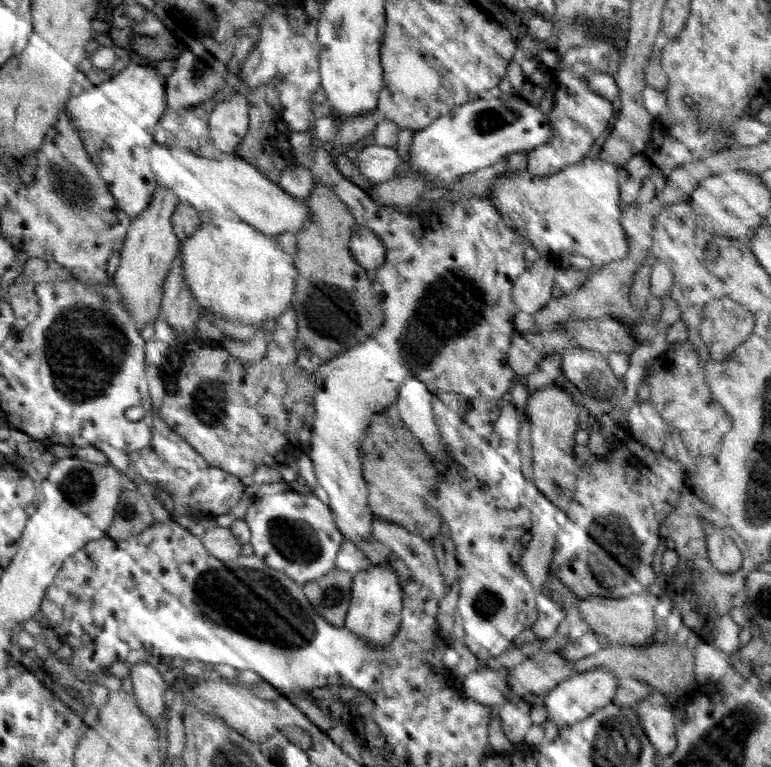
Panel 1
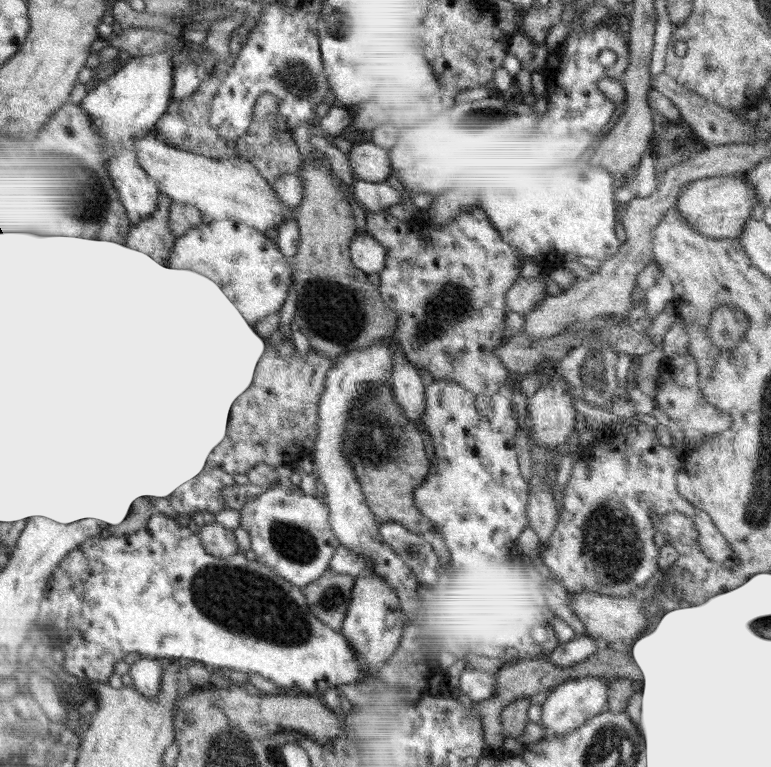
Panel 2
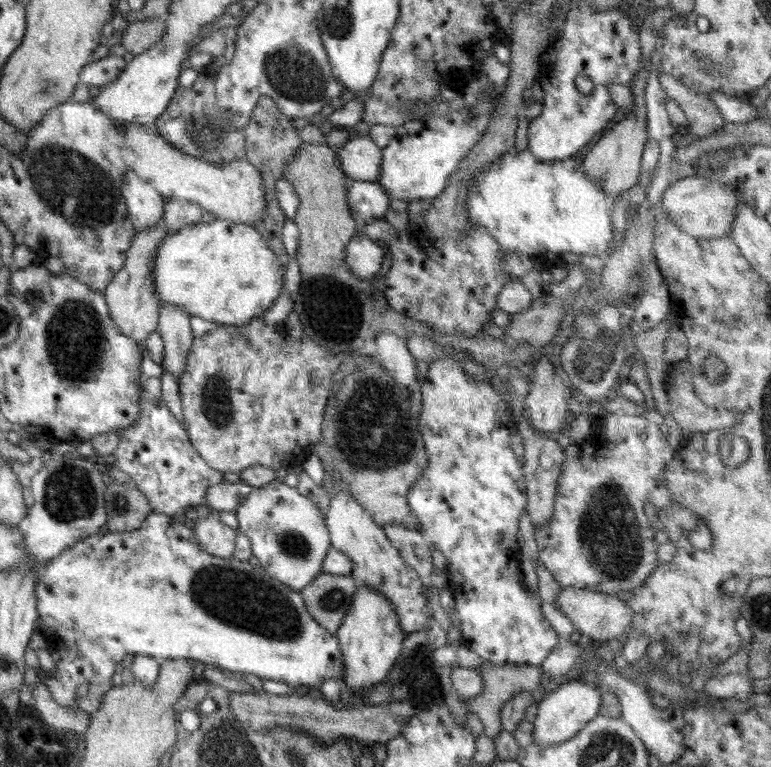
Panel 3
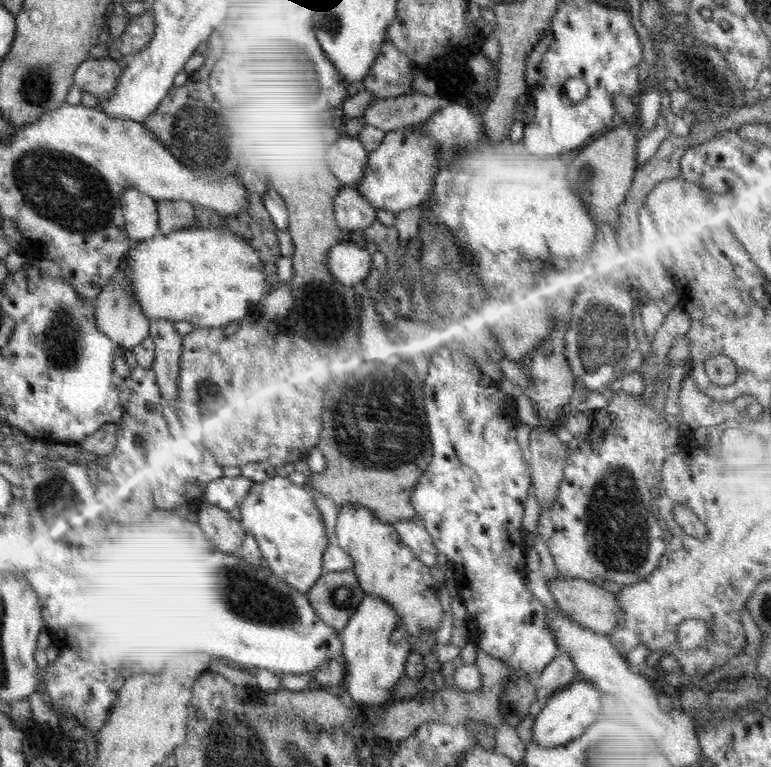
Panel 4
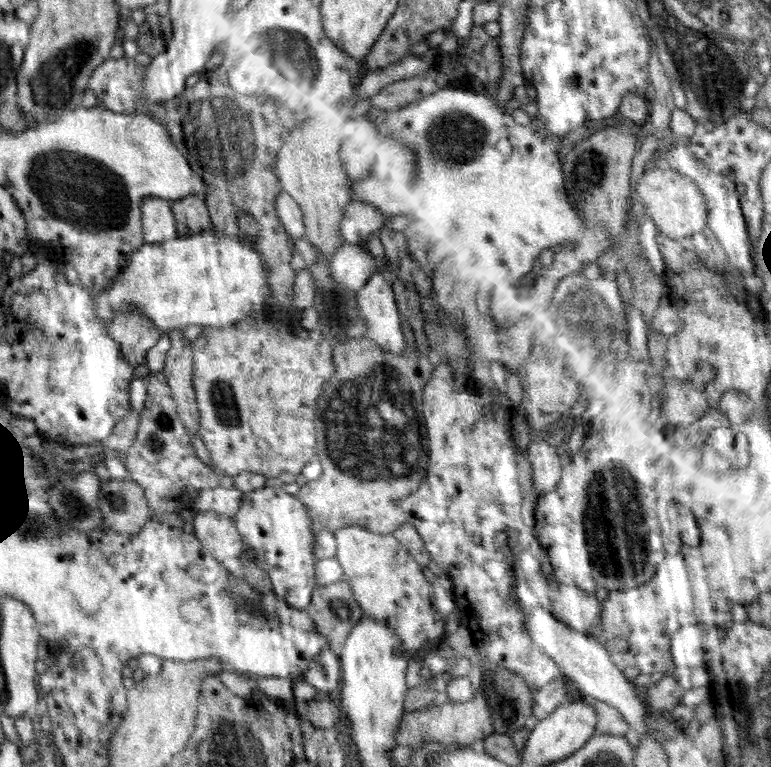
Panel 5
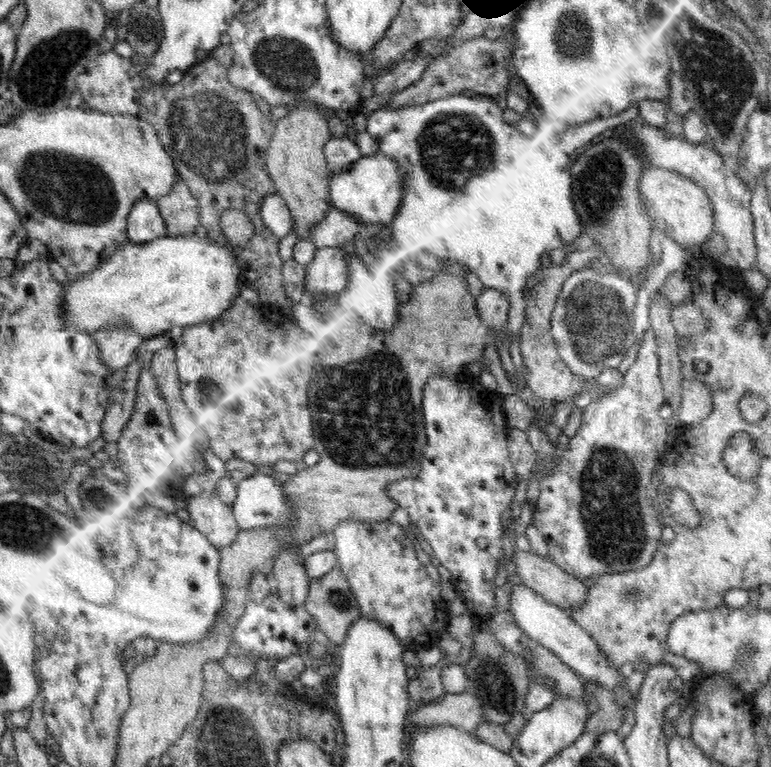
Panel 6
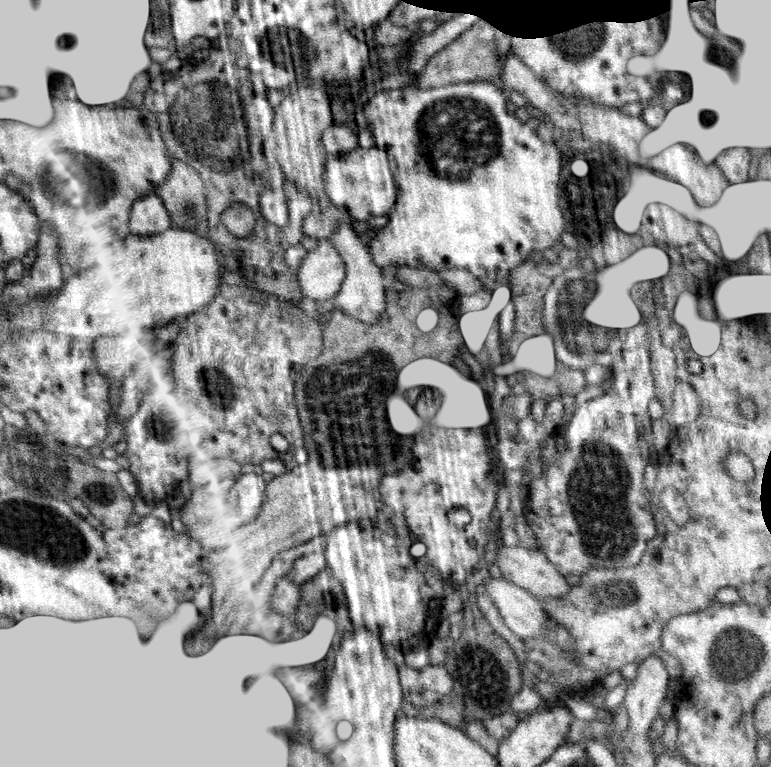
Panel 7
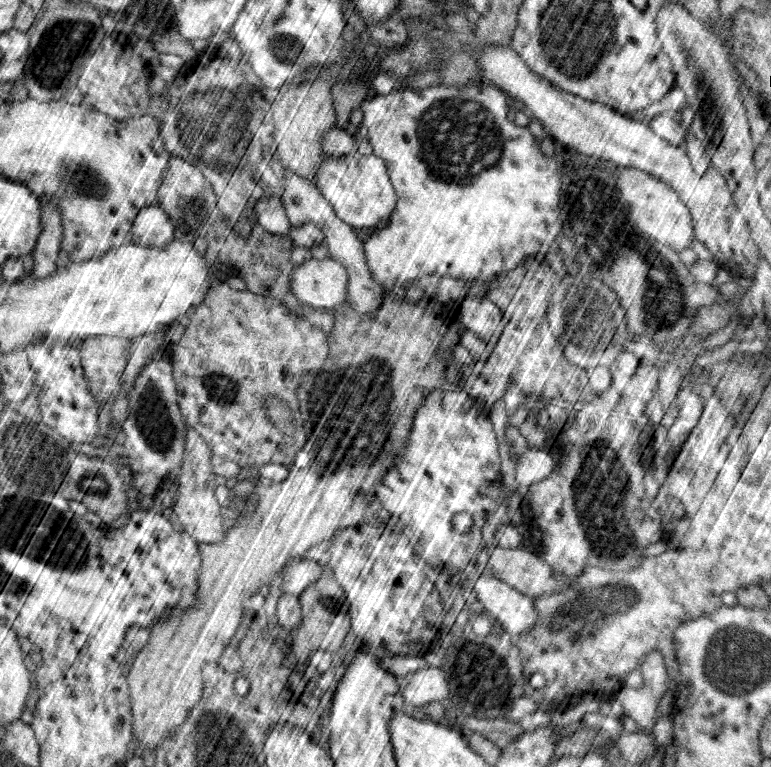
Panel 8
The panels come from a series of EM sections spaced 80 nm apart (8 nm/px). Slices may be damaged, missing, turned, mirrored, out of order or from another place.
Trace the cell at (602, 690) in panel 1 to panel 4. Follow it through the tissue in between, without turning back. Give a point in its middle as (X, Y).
(573, 710)

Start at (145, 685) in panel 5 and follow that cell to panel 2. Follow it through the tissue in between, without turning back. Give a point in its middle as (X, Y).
(122, 750)

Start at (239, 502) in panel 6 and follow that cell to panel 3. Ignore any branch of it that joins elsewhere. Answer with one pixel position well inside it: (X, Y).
(287, 533)

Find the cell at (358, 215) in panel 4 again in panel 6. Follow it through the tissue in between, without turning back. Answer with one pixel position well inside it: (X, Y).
(337, 229)

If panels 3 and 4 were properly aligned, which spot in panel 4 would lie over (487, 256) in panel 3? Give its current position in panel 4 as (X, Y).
(479, 260)

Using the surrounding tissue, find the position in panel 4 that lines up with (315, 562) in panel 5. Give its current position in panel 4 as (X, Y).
(316, 552)

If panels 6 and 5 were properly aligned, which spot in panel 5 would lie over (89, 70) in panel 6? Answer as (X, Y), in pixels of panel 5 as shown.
(101, 71)

